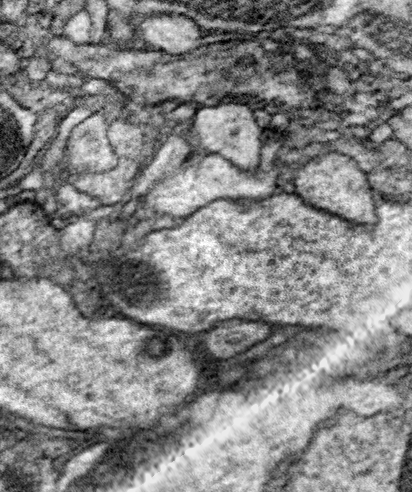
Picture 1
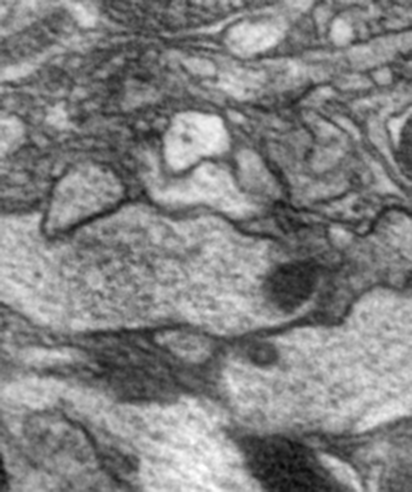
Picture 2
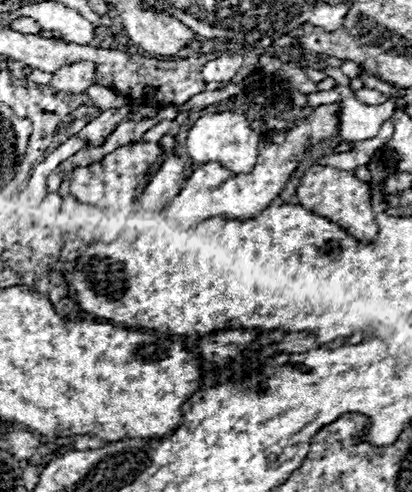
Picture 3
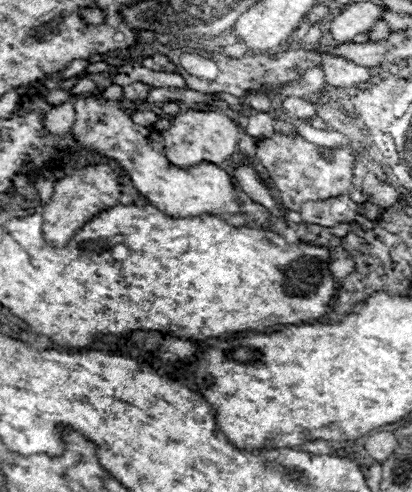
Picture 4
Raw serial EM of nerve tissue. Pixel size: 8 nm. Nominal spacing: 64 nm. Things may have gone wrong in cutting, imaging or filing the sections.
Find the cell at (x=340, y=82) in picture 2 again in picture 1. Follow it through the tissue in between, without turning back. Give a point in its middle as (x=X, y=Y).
(x=51, y=79)

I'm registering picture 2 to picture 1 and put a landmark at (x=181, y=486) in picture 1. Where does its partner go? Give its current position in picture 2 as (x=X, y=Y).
(x=219, y=482)

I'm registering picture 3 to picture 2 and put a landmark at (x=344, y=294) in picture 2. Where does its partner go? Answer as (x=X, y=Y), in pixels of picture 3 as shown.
(x=59, y=292)

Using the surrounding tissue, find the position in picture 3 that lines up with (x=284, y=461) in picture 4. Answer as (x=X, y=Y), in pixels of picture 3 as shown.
(x=119, y=459)

